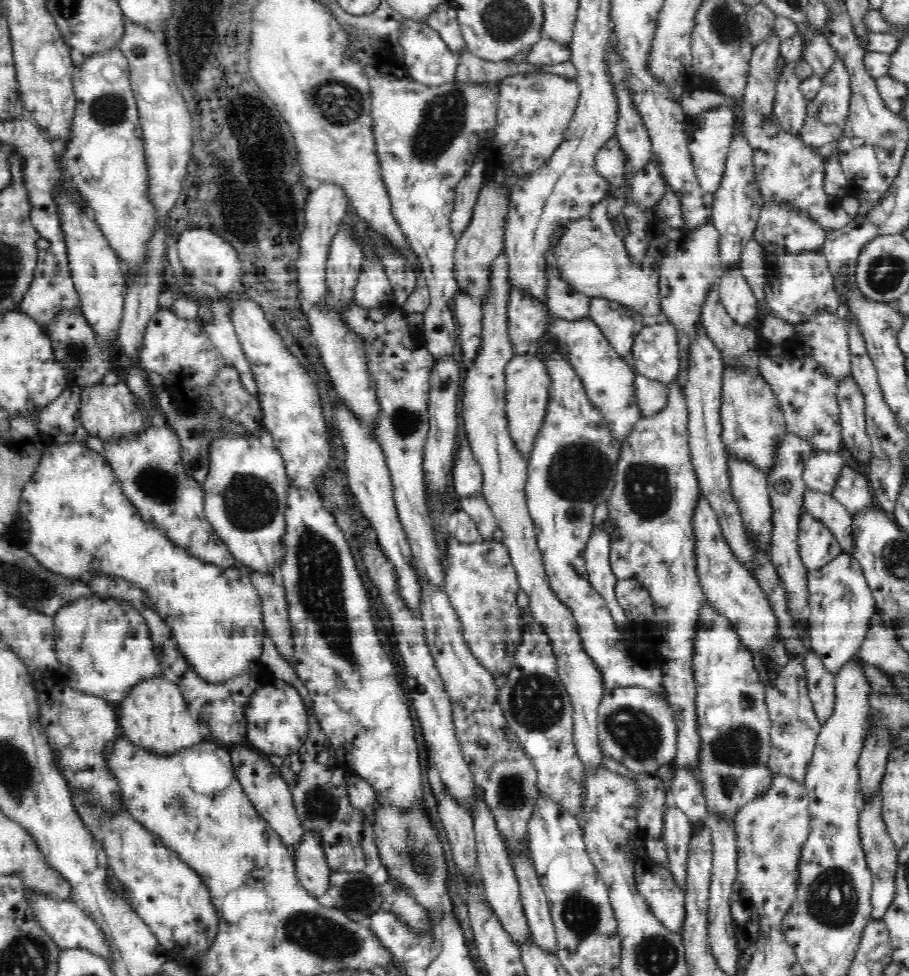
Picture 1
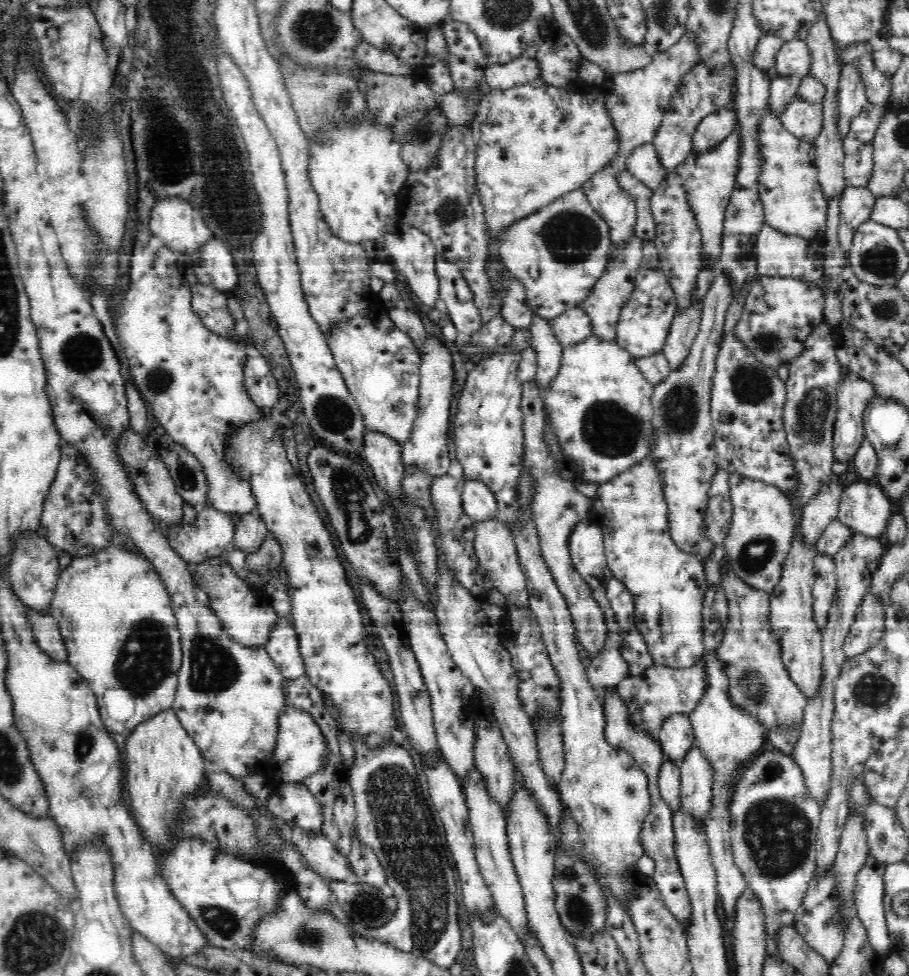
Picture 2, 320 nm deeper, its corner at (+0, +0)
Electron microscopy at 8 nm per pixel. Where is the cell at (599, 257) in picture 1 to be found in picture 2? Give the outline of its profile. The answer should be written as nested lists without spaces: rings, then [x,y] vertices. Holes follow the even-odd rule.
[[[581,188],[574,189],[538,211],[536,215],[521,220],[513,230],[505,236],[504,252],[505,264],[513,272],[526,291],[529,304],[533,305],[540,316],[553,319],[566,310],[581,306],[590,296],[593,286],[605,273],[610,254],[613,250],[613,239],[610,236],[609,224],[598,214],[589,203]],[[536,270],[538,276],[534,278],[530,272]]]

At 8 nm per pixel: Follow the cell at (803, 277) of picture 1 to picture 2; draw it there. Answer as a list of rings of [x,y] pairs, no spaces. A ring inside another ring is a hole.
[[[763,276],[753,282],[735,332],[746,348],[762,362],[776,369],[802,352],[802,342],[815,327],[825,322],[825,291],[818,281],[796,276]]]

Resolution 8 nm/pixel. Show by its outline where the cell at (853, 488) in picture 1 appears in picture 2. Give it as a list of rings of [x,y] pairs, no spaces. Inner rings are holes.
[[[864,481],[847,485],[837,519],[853,531],[883,538],[892,514],[892,502],[878,486]]]

